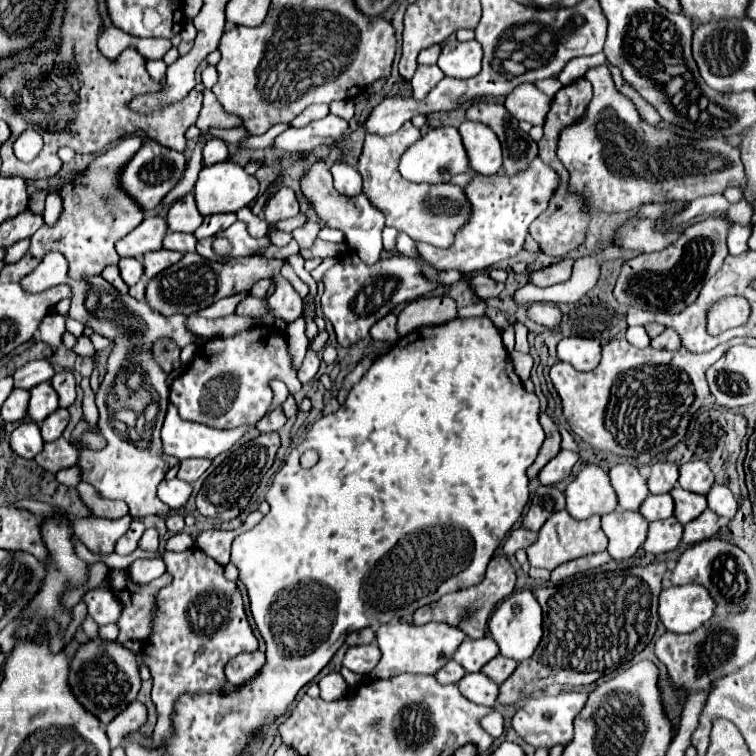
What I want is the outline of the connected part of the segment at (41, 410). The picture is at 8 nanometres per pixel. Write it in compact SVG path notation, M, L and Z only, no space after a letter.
M42 382L40 386L34 386L30 390L30 402L28 402L28 416L40 424L46 416L50 416L58 408L58 396L52 390L50 382Z

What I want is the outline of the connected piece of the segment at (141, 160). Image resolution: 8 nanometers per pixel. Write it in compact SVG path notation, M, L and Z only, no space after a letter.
M148 140L126 164L124 168L120 170L118 174L118 184L120 188L146 212L154 210L160 200L178 184L178 180L182 178L184 174L184 168L186 168L186 160L184 160L184 154L180 152L174 152L174 150L168 150L152 140Z

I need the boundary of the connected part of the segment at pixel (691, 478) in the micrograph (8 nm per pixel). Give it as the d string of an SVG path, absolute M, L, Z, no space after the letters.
M694 460L694 462L686 462L680 466L680 478L678 484L688 490L688 492L696 492L696 494L708 494L708 490L714 484L714 474L710 470L710 466L704 460Z

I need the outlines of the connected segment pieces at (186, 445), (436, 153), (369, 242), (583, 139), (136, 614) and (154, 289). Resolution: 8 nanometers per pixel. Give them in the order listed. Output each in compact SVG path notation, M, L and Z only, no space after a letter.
M168 404L168 412L162 426L162 444L164 454L174 456L178 460L186 458L216 458L226 452L242 434L246 434L246 426L236 430L216 430L204 424L186 422L178 416L176 406Z
M434 128L426 136L422 136L416 144L412 144L400 158L400 174L410 182L426 182L440 184L448 182L452 176L466 172L468 158L462 144L462 138L456 128Z
M320 158L316 160L304 174L300 180L300 192L302 196L308 200L308 204L314 208L316 216L320 220L324 220L324 224L328 228L338 228L340 232L344 232L344 236L348 238L348 244L358 250L360 260L366 266L374 266L376 262L380 262L380 252L382 252L382 230L384 230L384 214L380 210L376 210L368 198L364 194L358 196L346 196L336 192L334 184L332 184L332 174L326 166L326 162Z
M596 66L588 70L586 78L594 86L594 98L590 100L582 118L578 118L568 130L560 132L558 138L558 158L570 174L568 192L580 194L584 204L592 212L636 212L644 204L652 202L672 202L672 200L694 200L698 196L724 192L726 186L744 188L744 172L738 148L732 148L724 140L716 138L684 138L676 134L670 126L652 126L640 118L636 106L616 90L608 66Z
M114 569L110 574L110 586L124 606L122 616L118 620L120 626L118 640L146 640L152 634L155 596L170 580L172 578L164 574L146 586L138 586L132 580L128 580L124 570Z
M184 254L184 258L172 264L168 270L156 274L146 288L146 302L152 310L162 316L184 314L190 316L222 298L236 296L242 292L250 292L250 288L262 278L274 278L282 268L282 260L268 260L260 256L250 258L230 258L228 262L212 262L200 258L200 254Z

